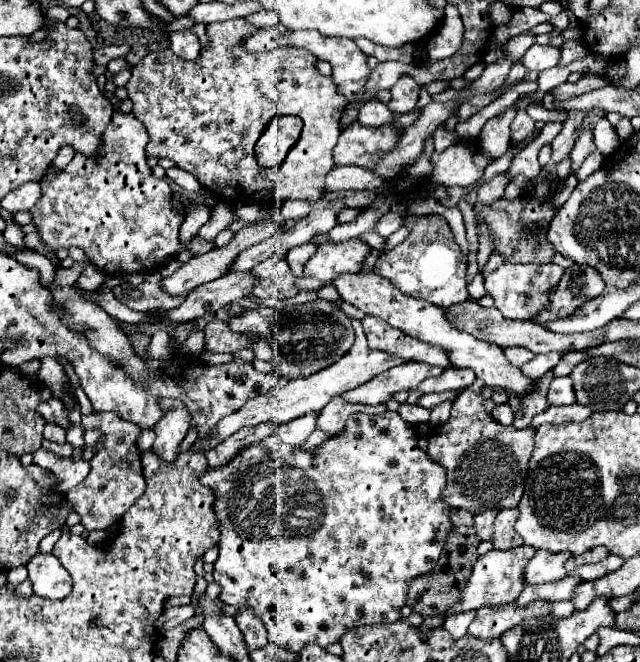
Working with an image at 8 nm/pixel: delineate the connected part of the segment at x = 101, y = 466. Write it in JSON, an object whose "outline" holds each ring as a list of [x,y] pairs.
{"outline":[[[111,412],[83,416],[83,426],[85,430],[99,428],[105,434],[105,444],[95,454],[95,458],[89,461],[91,471],[87,478],[67,492],[67,501],[71,504],[72,511],[81,516],[81,524],[87,530],[105,530],[107,526],[117,522],[145,490],[143,468],[139,462],[141,452],[137,450],[141,428],[131,422],[123,422],[117,414]]]}

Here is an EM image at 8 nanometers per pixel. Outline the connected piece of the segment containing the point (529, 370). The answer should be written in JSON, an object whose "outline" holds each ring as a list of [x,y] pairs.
{"outline":[[[557,352],[537,354],[531,362],[527,362],[527,364],[523,366],[523,374],[525,374],[525,376],[529,376],[531,380],[537,380],[537,378],[541,378],[547,370],[555,368],[555,366],[557,366],[557,362],[559,362],[561,358],[563,358],[563,356],[559,356]]]}

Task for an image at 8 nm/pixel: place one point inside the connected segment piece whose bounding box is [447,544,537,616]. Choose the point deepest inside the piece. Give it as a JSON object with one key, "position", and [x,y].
{"position":[497,577]}

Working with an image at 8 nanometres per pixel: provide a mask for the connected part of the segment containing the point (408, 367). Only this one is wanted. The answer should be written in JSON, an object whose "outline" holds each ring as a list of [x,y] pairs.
{"outline":[[[405,362],[401,366],[395,366],[379,376],[375,376],[365,386],[345,392],[343,400],[361,402],[361,404],[385,404],[391,398],[391,394],[395,394],[399,390],[411,390],[425,378],[439,376],[441,372],[443,372],[441,368],[435,368],[431,364]]]}

